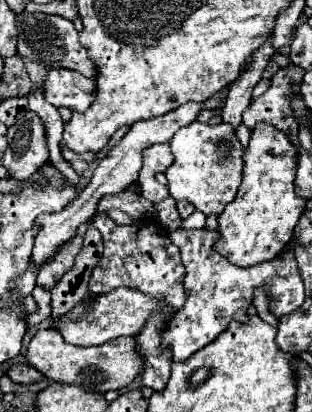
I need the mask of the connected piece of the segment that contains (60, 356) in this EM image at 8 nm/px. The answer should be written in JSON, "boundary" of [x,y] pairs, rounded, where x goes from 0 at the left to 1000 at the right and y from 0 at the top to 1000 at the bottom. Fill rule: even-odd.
{"boundary":[[[131,799],[93,833],[87,881],[125,896],[151,920],[183,930],[247,930],[266,944],[343,954],[356,944],[401,944],[458,905],[458,867],[439,857],[433,818],[381,818],[317,842],[240,842],[202,828],[183,799]]]}

